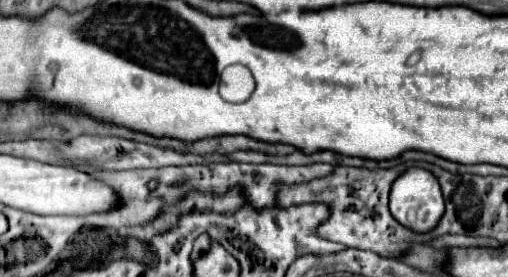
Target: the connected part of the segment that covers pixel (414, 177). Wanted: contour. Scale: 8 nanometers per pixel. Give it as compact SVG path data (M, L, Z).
M410 167L404 173L400 173L400 177L392 183L392 189L390 189L390 211L396 221L400 221L402 225L418 233L424 233L436 227L436 221L440 221L444 213L444 197L434 173L422 167Z

